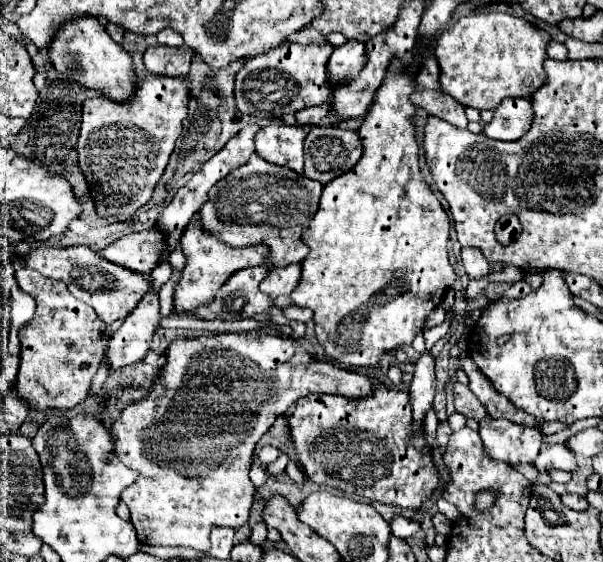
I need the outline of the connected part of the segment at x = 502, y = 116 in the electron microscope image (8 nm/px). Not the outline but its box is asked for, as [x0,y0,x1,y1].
[483,97,533,141]

